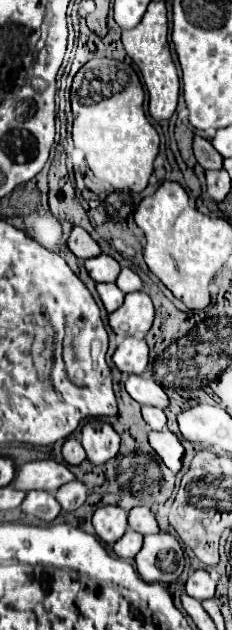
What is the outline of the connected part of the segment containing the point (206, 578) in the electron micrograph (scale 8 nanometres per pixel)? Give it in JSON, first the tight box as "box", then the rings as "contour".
{"box":[186,569,216,601],"contour":[[[198,569],[194,571],[188,581],[186,581],[186,593],[198,601],[204,599],[212,599],[214,597],[214,589],[216,589],[216,581],[208,575],[208,571]]]}

